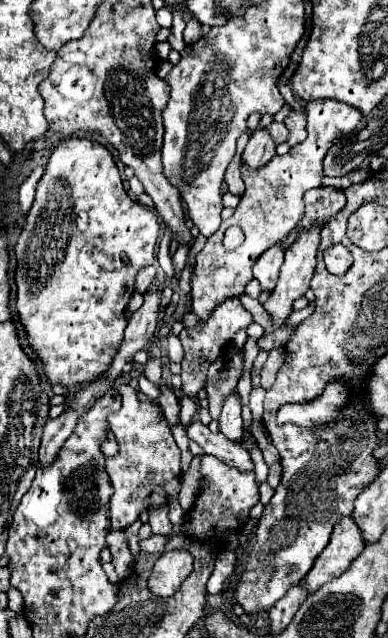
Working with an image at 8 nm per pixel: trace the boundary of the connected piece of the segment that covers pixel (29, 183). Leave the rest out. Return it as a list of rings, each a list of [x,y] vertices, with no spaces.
[[[38,166],[35,171],[25,179],[25,183],[19,189],[19,205],[23,209],[23,213],[27,213],[33,205],[33,197],[35,197],[35,189],[37,189],[37,181],[45,172],[44,166]]]

